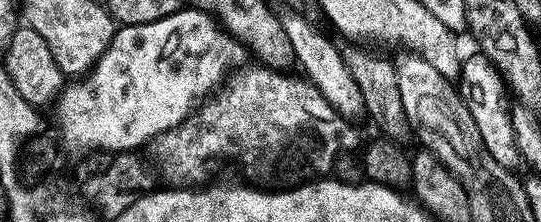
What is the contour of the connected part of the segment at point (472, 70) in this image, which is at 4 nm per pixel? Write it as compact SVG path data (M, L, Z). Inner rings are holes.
M480 51L474 53L474 57L466 56L461 66L460 80L469 84L469 94L464 94L463 101L477 124L479 135L482 136L484 152L505 170L513 171L516 165L522 164L522 160L513 134L511 109L510 106L505 106L507 85L497 65L489 57Z

